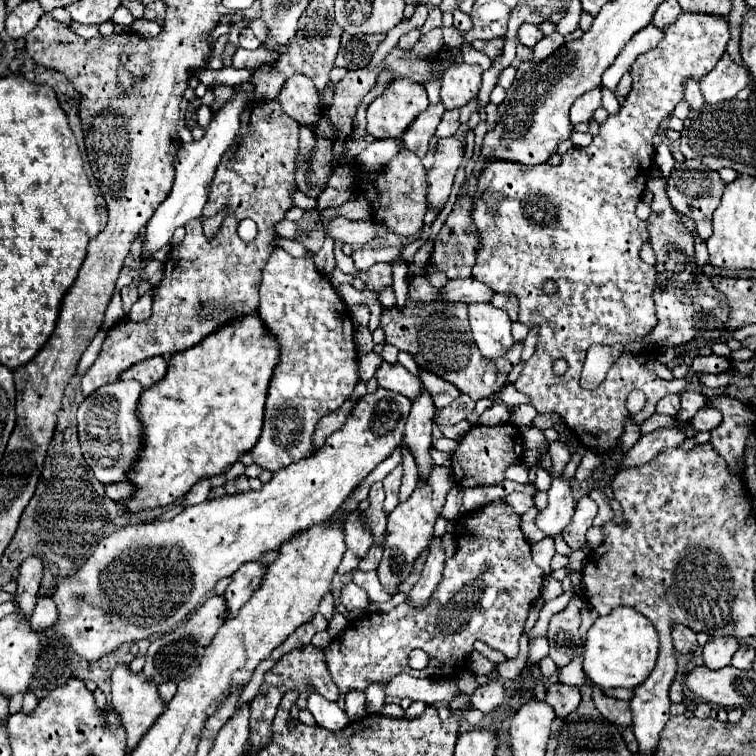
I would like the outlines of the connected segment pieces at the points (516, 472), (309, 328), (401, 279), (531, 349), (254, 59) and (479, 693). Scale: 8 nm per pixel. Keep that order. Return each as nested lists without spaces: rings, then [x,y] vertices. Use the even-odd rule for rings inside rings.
[[[513,464],[505,470],[505,478],[519,482],[519,484],[525,484],[527,482],[527,468],[523,464]]]
[[[277,248],[265,270],[261,282],[261,304],[259,304],[259,318],[263,320],[265,328],[279,344],[279,362],[273,370],[267,402],[265,402],[265,422],[263,432],[255,448],[251,450],[253,462],[269,472],[281,470],[293,462],[309,458],[311,450],[311,434],[315,432],[315,422],[325,414],[337,410],[351,394],[359,382],[359,366],[357,366],[357,350],[353,340],[353,320],[349,312],[345,312],[345,304],[339,298],[337,290],[331,286],[327,276],[319,274],[313,256],[307,254],[305,258],[293,258],[283,248]]]
[[[397,260],[391,266],[393,266],[393,288],[397,296],[397,308],[403,310],[403,306],[407,304],[407,262]]]
[[[532,328],[527,335],[521,354],[521,363],[523,364],[525,364],[535,352],[535,346],[537,344],[537,332],[538,328]]]
[[[259,46],[257,50],[243,50],[237,48],[235,56],[233,56],[233,66],[235,68],[247,68],[247,70],[255,70],[255,66],[263,66],[263,62],[269,62],[269,52]]]
[[[491,680],[489,684],[479,686],[479,688],[475,690],[475,694],[471,696],[473,706],[475,706],[477,710],[485,712],[485,714],[491,712],[491,710],[495,710],[495,708],[503,702],[503,698],[505,698],[505,690],[503,690],[503,686],[501,686],[499,680]]]

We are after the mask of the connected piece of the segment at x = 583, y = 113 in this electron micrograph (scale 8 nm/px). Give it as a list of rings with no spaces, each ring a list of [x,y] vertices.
[[[595,88],[587,94],[583,94],[581,98],[575,100],[575,104],[571,106],[571,124],[579,124],[579,122],[589,122],[593,112],[601,106],[601,90]]]

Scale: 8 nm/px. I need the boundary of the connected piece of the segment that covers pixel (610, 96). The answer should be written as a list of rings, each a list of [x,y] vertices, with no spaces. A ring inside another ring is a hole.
[[[602,89],[602,107],[609,114],[615,114],[619,111],[620,104],[617,97],[607,89]]]

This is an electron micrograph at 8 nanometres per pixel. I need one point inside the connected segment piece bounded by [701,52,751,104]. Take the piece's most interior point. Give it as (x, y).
(723, 82)

